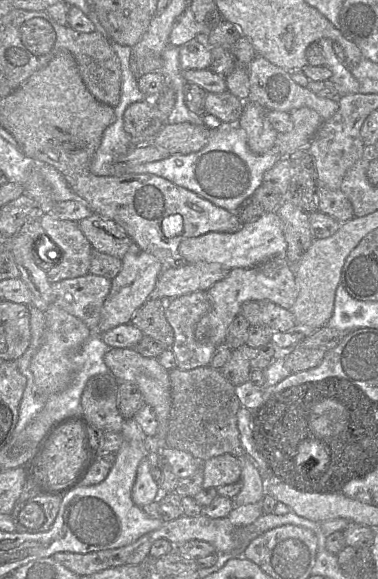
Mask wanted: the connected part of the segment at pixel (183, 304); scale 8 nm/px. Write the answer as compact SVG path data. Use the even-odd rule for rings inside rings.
M196 291L166 301L166 318L174 331L171 350L176 357L177 368L191 370L210 364L217 346L198 342L195 329L211 308L207 291Z

